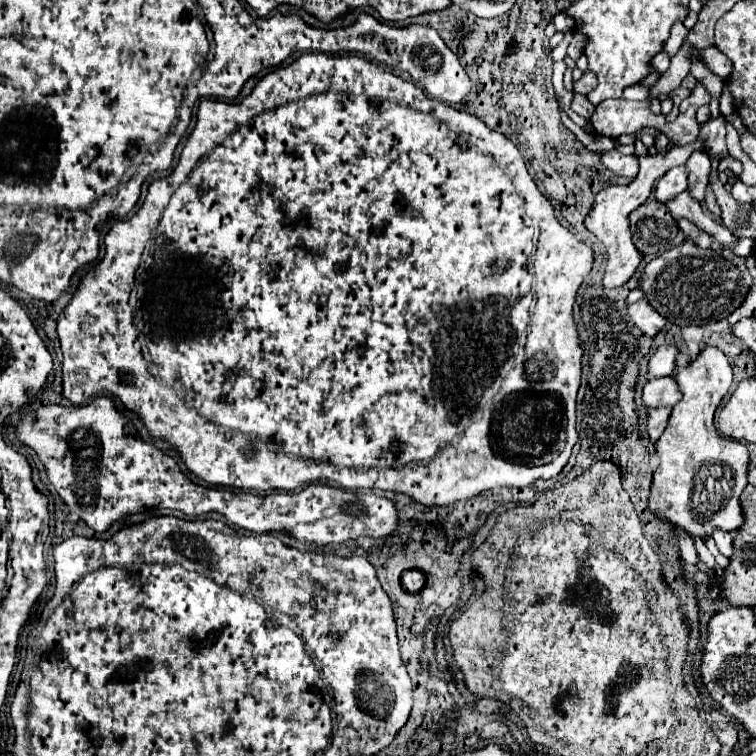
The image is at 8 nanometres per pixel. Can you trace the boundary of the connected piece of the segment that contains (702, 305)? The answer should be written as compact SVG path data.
M684 241L668 251L664 251L660 257L652 259L640 277L638 289L644 293L644 299L650 303L654 311L658 311L664 319L668 319L674 325L708 325L712 321L726 319L746 297L750 289L752 277L746 269L746 259L738 257L730 249L698 249L692 241Z

